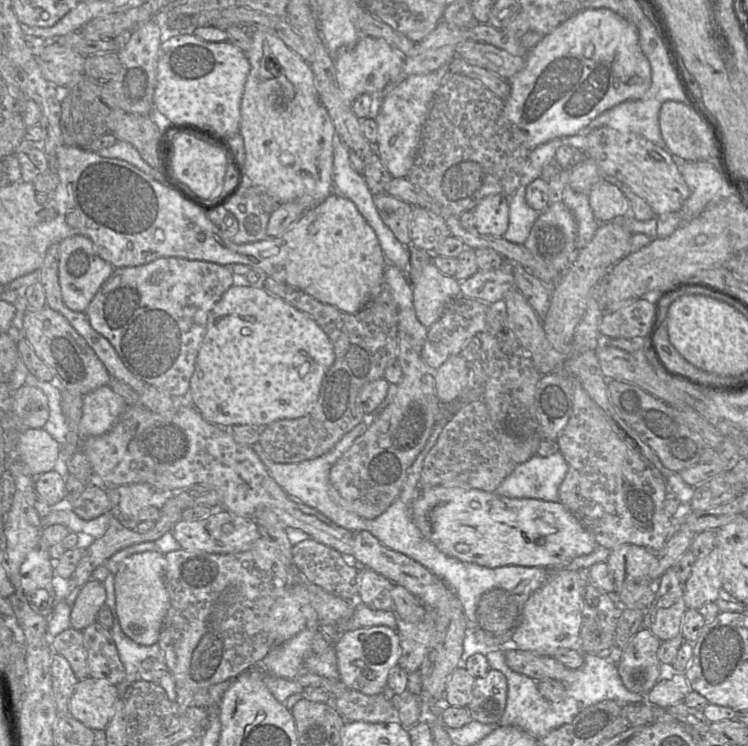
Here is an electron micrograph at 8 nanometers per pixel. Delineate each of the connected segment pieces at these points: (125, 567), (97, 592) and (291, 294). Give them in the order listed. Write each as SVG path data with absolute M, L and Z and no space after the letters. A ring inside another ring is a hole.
M144 551L126 557L115 575L116 610L123 633L143 646L158 643L164 618L169 609L165 584L167 561L160 551Z
M89 580L80 591L72 607L71 628L83 631L96 622L97 614L106 602L106 589L102 582Z
M269 276L264 281L264 288L314 319L334 347L335 361L324 376L318 399L308 413L298 419L270 423L262 429L258 440L267 456L276 463L314 459L333 449L346 433L365 419L360 408L359 392L367 383L383 378L388 363L398 356L397 309L385 281L378 296L356 314L321 303Z

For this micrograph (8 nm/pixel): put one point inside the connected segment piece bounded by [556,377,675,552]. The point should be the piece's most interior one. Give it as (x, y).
(618, 497)

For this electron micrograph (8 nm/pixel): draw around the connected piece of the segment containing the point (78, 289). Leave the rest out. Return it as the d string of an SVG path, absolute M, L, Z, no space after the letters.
M74 235L59 245L59 284L62 300L72 311L85 312L101 285L113 273L114 267L103 260L87 237Z

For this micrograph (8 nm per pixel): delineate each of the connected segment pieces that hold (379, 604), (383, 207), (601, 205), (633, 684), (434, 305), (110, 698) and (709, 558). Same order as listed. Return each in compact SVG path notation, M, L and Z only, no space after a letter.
M364 567L359 571L357 601L375 610L394 610L391 596L394 585L383 575Z
M387 193L374 195L374 203L386 226L404 246L412 245L410 221L413 206Z
M606 180L596 183L588 196L594 216L600 223L610 222L630 213L629 200L617 186Z
M644 627L631 639L617 665L618 674L628 691L647 696L660 680L661 663L657 651L661 643Z
M434 262L429 263L413 285L413 303L418 320L429 328L440 318L446 306L460 295L460 282L442 274Z
M88 677L76 685L69 703L69 714L92 730L105 730L118 699L116 686Z
M714 547L706 556L696 559L683 584L686 608L698 610L706 603L716 602L721 589L721 557L719 549Z

